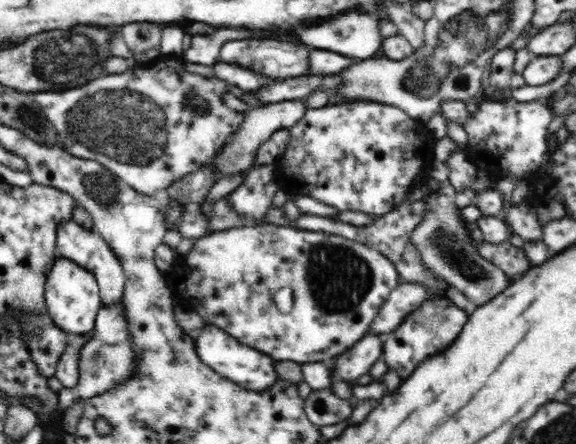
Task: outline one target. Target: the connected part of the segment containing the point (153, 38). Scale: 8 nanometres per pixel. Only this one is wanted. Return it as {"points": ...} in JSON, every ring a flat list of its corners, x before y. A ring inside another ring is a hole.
{"points":[[130,22,118,27,128,48,141,53,150,49,158,49,161,41,163,25,152,22]]}

